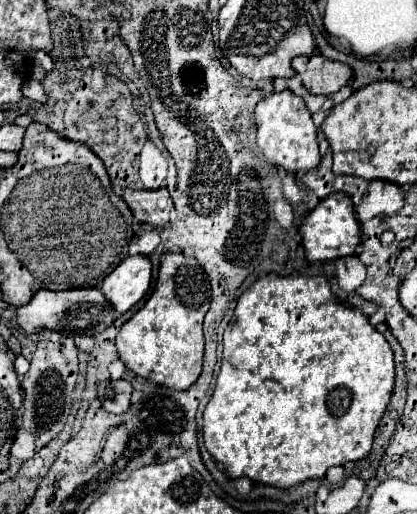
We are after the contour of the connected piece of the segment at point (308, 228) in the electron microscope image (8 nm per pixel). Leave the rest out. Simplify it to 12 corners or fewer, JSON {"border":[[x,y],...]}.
{"border":[[351,197],[321,199],[301,225],[309,261],[353,255],[361,243]]}

